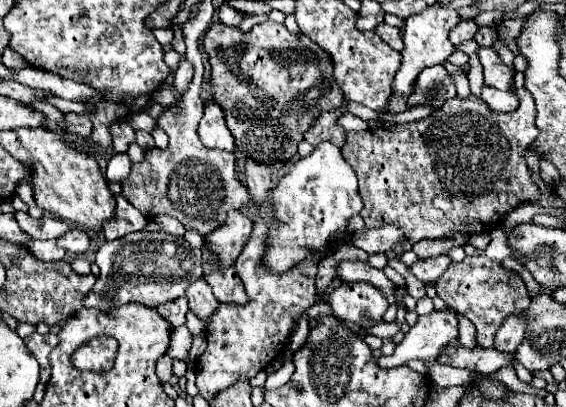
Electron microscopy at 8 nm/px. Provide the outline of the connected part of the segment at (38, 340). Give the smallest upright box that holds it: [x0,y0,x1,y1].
[24,332,58,384]

